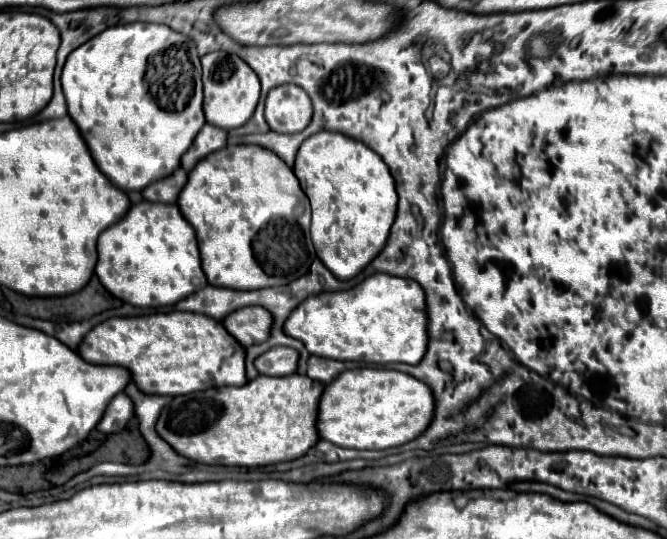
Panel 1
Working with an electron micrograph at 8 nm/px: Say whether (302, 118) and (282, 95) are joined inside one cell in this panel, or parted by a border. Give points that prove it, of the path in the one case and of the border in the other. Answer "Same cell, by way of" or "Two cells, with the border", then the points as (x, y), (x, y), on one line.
Same cell, by way of (295, 114), (278, 109), (273, 102)

